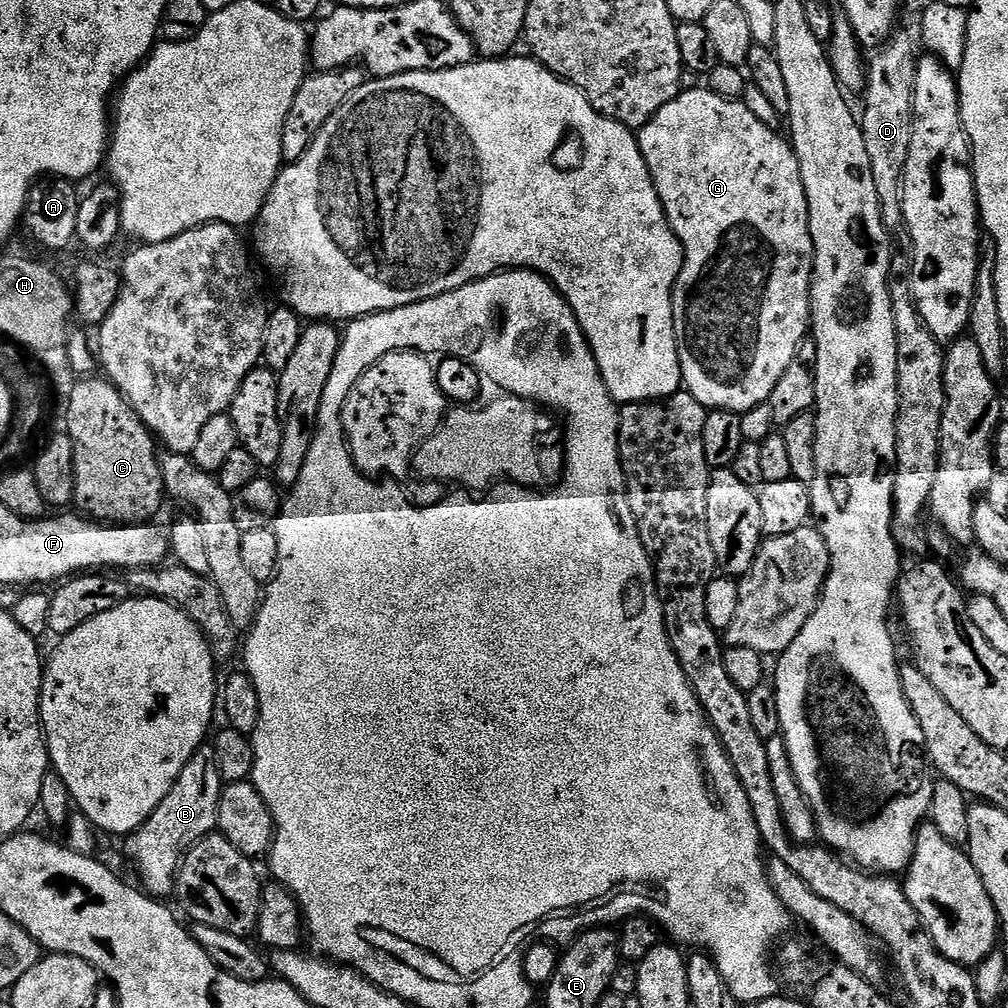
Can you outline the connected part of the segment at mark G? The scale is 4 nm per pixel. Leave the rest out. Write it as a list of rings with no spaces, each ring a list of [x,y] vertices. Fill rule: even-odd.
[[[698,87],[692,91],[681,91],[679,96],[669,102],[666,106],[662,106],[662,110],[658,110],[658,114],[654,114],[654,118],[648,121],[643,128],[639,129],[638,139],[640,141],[640,149],[642,150],[642,158],[646,158],[646,166],[652,175],[654,186],[658,190],[658,198],[664,207],[666,218],[670,222],[670,226],[674,230],[674,234],[684,245],[684,265],[676,279],[676,285],[672,291],[672,305],[674,306],[674,334],[678,342],[678,358],[682,366],[682,378],[684,379],[683,387],[688,393],[696,399],[699,404],[703,404],[709,410],[723,410],[726,412],[734,412],[743,414],[752,408],[758,407],[760,404],[767,404],[770,394],[774,390],[774,386],[778,386],[778,378],[782,378],[782,374],[786,374],[786,370],[797,359],[796,351],[800,348],[804,336],[809,335],[810,325],[812,322],[812,259],[814,258],[814,238],[810,234],[810,214],[808,213],[808,203],[806,202],[806,190],[802,186],[802,174],[798,166],[798,158],[793,150],[791,143],[787,139],[780,137],[781,133],[775,128],[767,128],[762,122],[758,122],[758,118],[754,118],[754,114],[750,114],[750,110],[746,110],[746,106],[740,100],[727,100],[718,94],[709,92],[703,87]]]

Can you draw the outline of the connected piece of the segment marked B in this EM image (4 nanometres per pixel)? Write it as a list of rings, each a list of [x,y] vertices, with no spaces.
[[[201,746],[197,750],[196,755],[190,758],[190,762],[182,770],[182,774],[178,774],[178,782],[170,790],[170,794],[166,794],[166,798],[162,798],[162,802],[154,810],[154,814],[150,814],[150,818],[137,830],[131,833],[123,841],[124,848],[128,851],[128,856],[132,859],[132,864],[136,867],[136,872],[140,875],[139,883],[142,885],[143,891],[147,892],[153,898],[168,898],[176,891],[176,876],[180,872],[180,866],[184,863],[185,856],[199,840],[206,836],[213,835],[217,831],[218,821],[220,819],[220,790],[222,781],[220,779],[220,771],[216,765],[216,755],[211,746]]]

